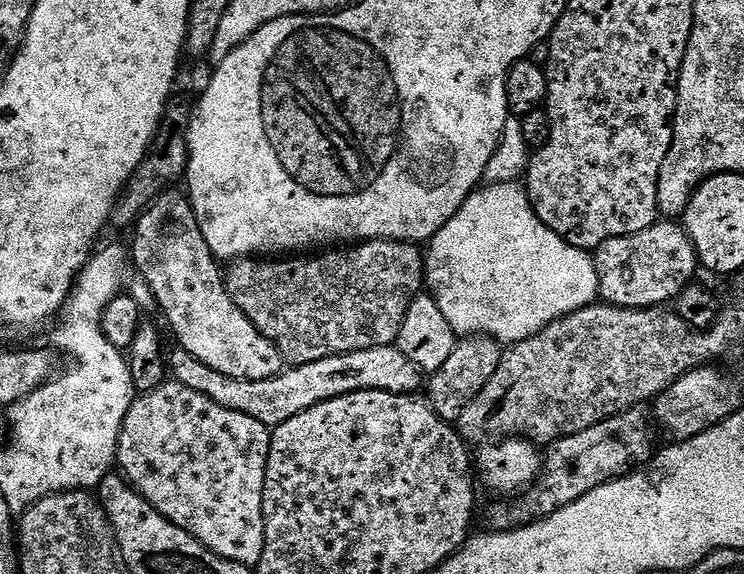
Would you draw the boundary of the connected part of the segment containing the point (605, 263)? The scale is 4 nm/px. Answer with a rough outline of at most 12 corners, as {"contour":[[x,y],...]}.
{"contour":[[657,222],[594,252],[598,296],[658,308],[695,277],[679,223]]}

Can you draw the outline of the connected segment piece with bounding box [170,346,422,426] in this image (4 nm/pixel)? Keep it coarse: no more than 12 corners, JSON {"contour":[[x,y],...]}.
{"contour":[[396,346],[327,356],[265,380],[188,352],[175,383],[269,426],[351,392],[410,396],[420,369]]}

